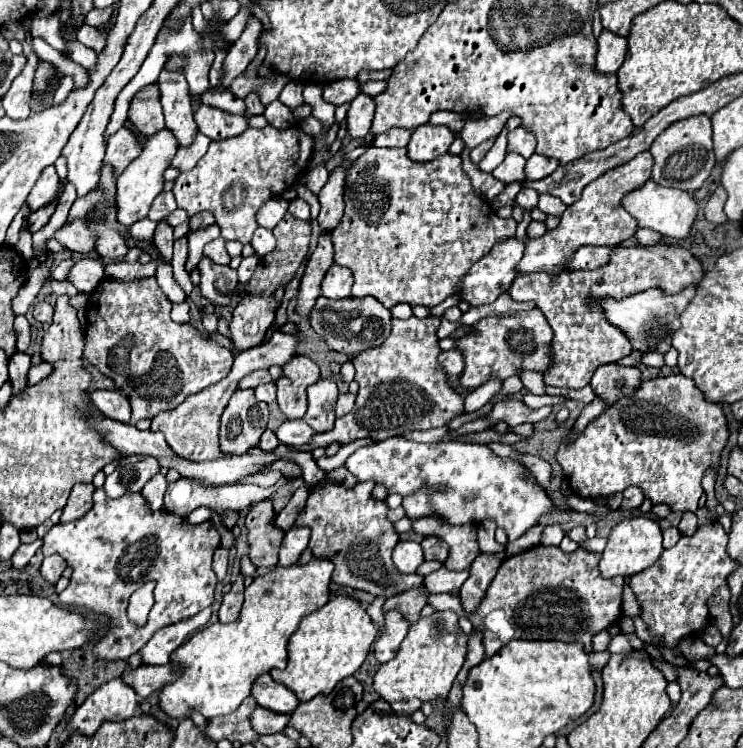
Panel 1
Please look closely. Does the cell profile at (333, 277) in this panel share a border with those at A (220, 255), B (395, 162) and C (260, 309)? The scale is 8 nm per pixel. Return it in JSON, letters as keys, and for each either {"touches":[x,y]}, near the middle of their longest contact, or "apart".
{"A":"apart","B":{"touches":[350,271]},"C":"apart"}

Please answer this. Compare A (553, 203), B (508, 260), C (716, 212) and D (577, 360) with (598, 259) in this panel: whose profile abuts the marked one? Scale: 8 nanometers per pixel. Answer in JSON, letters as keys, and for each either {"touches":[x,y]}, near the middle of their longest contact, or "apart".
{"A":"apart","B":"apart","C":"apart","D":{"touches":[592,269]}}

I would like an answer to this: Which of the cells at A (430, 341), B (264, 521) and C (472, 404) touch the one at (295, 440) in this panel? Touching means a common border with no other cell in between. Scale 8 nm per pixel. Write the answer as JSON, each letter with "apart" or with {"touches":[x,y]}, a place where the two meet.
{"A":{"touches":[312,440]},"B":"apart","C":"apart"}

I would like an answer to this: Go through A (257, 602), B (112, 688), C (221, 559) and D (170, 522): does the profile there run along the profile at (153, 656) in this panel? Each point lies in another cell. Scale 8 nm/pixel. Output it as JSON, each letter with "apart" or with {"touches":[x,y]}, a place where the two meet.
{"A":{"touches":[185,641]},"B":"apart","C":"apart","D":{"touches":[174,623]}}

